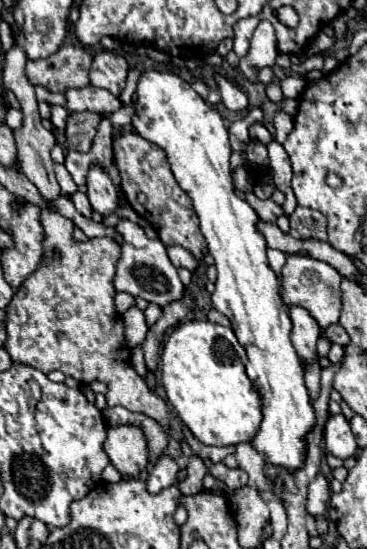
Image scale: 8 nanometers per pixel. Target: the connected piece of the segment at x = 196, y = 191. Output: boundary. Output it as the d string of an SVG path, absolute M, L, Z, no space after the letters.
M145 71L137 83L137 111L133 115L133 127L135 131L145 137L147 141L159 145L169 159L171 171L181 185L183 191L191 197L195 205L195 213L199 215L201 221L201 233L205 235L205 241L209 245L209 253L215 259L217 267L217 283L215 291L211 295L213 307L229 317L231 329L235 331L239 343L247 351L247 373L249 379L253 381L255 391L261 395L261 407L263 407L263 423L257 435L253 437L253 447L261 453L267 455L267 479L277 479L281 473L287 469L299 469L303 465L303 455L305 455L305 443L303 437L307 431L315 425L315 411L311 407L311 399L307 393L307 387L303 383L303 367L297 357L297 351L291 343L291 319L289 311L281 299L279 291L279 281L275 271L271 269L267 261L267 243L261 231L257 229L257 213L253 207L239 199L235 195L233 179L231 179L231 167L229 167L229 157L231 157L231 145L229 145L229 133L227 127L221 119L221 115L203 103L203 99L193 91L193 87L185 81L181 81L177 75L169 71Z

